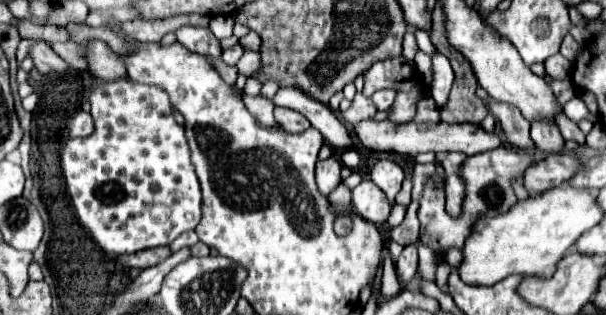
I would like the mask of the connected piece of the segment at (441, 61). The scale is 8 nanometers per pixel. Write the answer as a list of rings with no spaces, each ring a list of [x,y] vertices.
[[[433,54],[433,80],[431,80],[431,96],[439,106],[447,102],[451,84],[453,84],[453,70],[449,60],[443,54]]]

